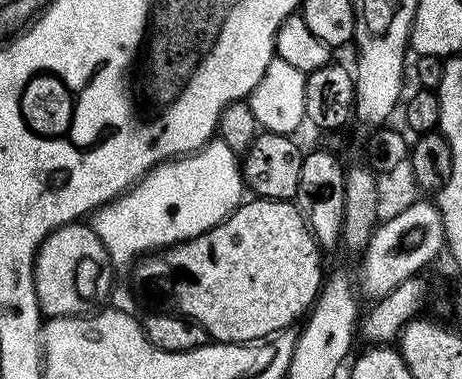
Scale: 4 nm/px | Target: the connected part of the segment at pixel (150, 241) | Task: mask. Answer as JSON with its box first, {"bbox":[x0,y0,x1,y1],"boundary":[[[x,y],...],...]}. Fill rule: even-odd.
{"bbox":[91,136,246,267],"boundary":[[[213,136],[201,150],[195,154],[186,154],[183,158],[172,158],[169,162],[159,162],[150,173],[145,174],[136,185],[126,193],[107,202],[91,215],[92,230],[102,240],[108,258],[113,267],[131,267],[146,254],[159,252],[165,246],[177,246],[191,238],[197,238],[202,232],[214,228],[219,222],[225,222],[240,203],[245,201],[246,185],[241,173],[241,159],[232,151],[233,144],[220,136]]]}

